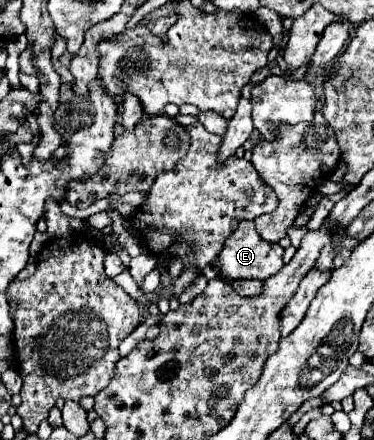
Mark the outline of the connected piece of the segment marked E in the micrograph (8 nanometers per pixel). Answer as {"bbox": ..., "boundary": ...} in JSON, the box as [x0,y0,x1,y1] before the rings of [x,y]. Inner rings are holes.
{"bbox":[219,221,283,279],"boundary":[[[241,221],[219,253],[221,273],[227,279],[269,279],[283,267],[283,247],[263,241],[251,221]]]}

